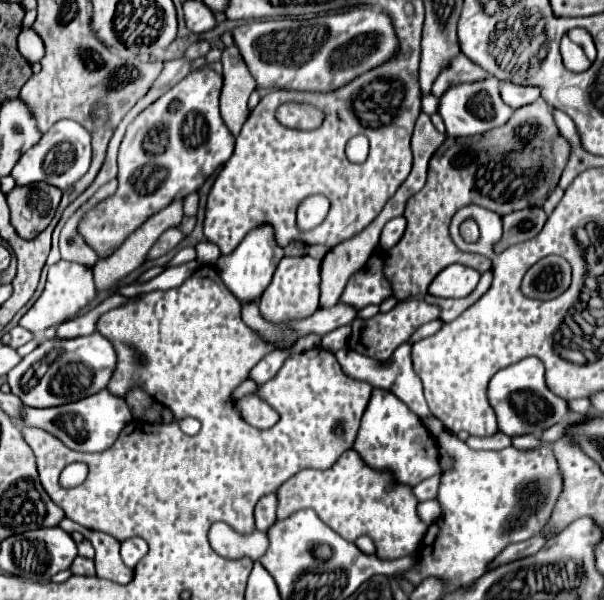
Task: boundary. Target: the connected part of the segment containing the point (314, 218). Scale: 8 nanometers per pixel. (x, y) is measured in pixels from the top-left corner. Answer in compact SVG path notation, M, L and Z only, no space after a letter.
M314 195L314 197L308 197L300 207L298 207L298 231L306 233L310 231L312 227L316 227L318 223L322 223L326 219L326 213L328 213L328 199L322 197L322 195Z

